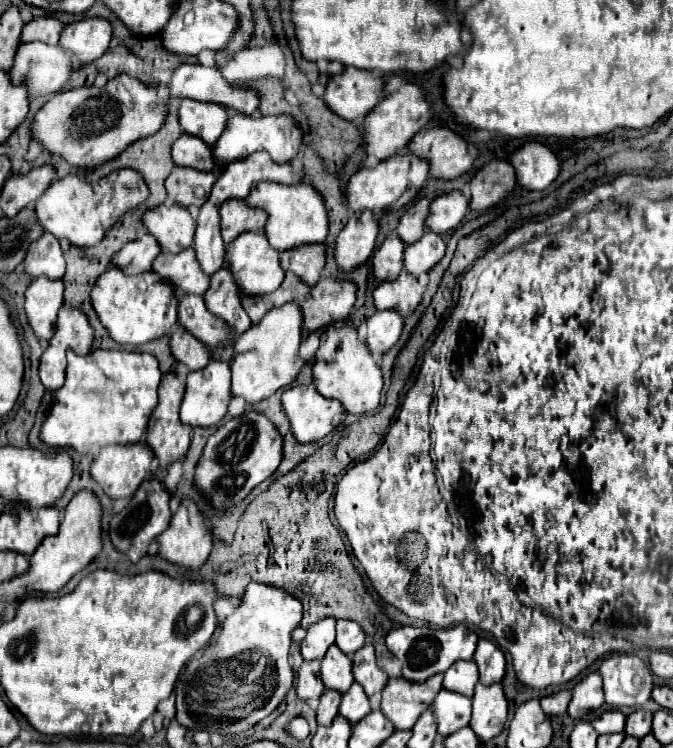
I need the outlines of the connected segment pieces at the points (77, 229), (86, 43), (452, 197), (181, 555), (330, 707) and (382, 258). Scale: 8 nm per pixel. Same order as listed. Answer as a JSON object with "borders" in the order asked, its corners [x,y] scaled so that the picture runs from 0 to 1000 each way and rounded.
{"borders":[[[[174,227],[153,238],[150,243],[132,246],[123,243],[120,235],[103,233],[94,241],[76,246],[61,267],[52,270],[52,286],[64,310],[85,316],[85,321],[103,321],[108,329],[141,329],[150,324],[156,310],[192,281],[204,278],[210,270],[221,265],[221,254],[210,238],[210,233],[198,227]]],[[[123,24],[114,32],[94,37],[88,48],[88,61],[97,64],[114,80],[117,88],[135,86],[162,67],[168,51],[168,37],[153,24]]],[[[670,257],[646,265],[637,275],[637,289],[632,291],[632,302],[637,310],[661,313],[685,299],[691,286],[697,283],[697,265],[685,257]]],[[[272,668],[251,706],[233,719],[236,743],[272,759],[296,759],[314,738],[314,714],[302,687],[284,668]]],[[[483,922],[474,933],[474,947],[471,947],[471,968],[474,971],[489,971],[495,960],[501,957],[501,947],[507,939],[507,928],[498,922]]],[[[581,313],[569,321],[569,326],[551,342],[551,369],[557,377],[587,374],[599,361],[599,337],[602,326]]]]}

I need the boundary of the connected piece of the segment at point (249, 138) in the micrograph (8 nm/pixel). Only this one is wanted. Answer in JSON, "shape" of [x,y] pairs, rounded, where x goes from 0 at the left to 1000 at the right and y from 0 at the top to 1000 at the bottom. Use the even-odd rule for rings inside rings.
{"shape":[[[349,152],[337,160],[331,179],[314,195],[314,209],[316,209],[319,219],[328,227],[343,217],[364,214],[370,206],[388,203],[388,201],[400,203],[400,209],[409,219],[423,219],[441,206],[441,201],[447,195],[447,184],[450,184],[450,176],[432,155],[421,152],[421,155],[385,155],[382,158],[382,155],[355,155],[355,152]]]}

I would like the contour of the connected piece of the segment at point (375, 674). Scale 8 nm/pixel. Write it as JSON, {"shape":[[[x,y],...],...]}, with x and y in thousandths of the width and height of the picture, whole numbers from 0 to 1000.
{"shape":[[[542,861],[522,880],[525,885],[525,906],[530,914],[542,920],[542,928],[557,936],[575,914],[575,901],[557,888],[557,869],[551,861]]]}

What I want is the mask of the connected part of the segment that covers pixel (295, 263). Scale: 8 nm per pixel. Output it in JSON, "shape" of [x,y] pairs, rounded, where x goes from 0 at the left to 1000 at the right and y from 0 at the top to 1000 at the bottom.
{"shape":[[[453,326],[418,340],[418,358],[423,358],[423,364],[435,364],[447,377],[462,382],[474,377],[480,356],[483,356],[480,326]]]}

